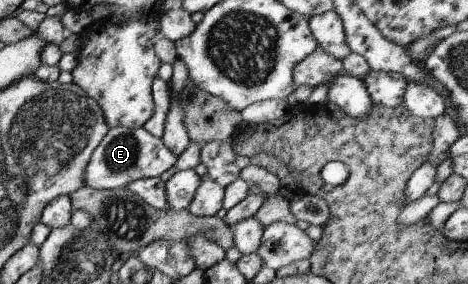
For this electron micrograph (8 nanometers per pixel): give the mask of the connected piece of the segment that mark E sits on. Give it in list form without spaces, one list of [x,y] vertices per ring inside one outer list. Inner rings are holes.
[[[115,126],[108,129],[99,145],[92,151],[88,164],[84,167],[84,186],[95,190],[123,188],[138,179],[164,177],[174,165],[176,157],[168,151],[160,138],[153,137],[142,127],[127,129]]]

